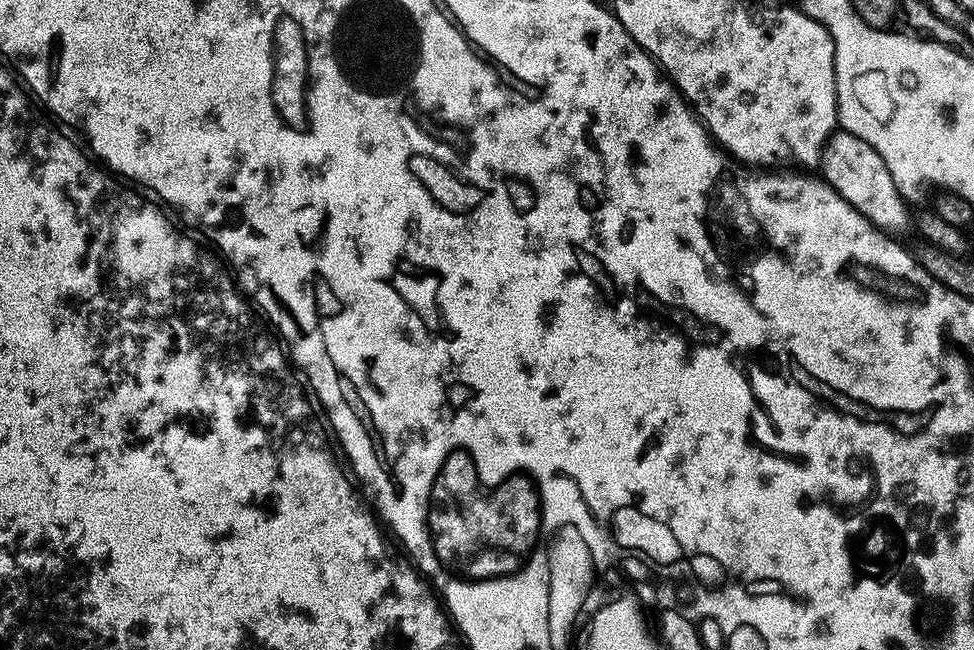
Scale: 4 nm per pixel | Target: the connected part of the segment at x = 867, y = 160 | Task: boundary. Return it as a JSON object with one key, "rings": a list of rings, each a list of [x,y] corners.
{"rings":[[[838,130],[828,140],[820,156],[820,168],[824,170],[822,179],[830,185],[858,214],[862,214],[881,232],[896,234],[910,228],[910,205],[898,194],[898,186],[894,186],[894,178],[890,178],[890,170],[886,170],[886,162],[882,162],[882,154],[870,146],[870,142],[862,142],[854,134]]]}

